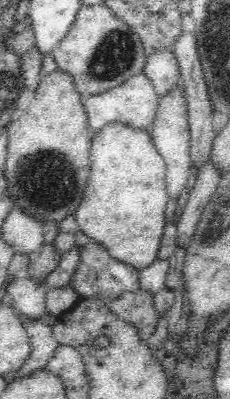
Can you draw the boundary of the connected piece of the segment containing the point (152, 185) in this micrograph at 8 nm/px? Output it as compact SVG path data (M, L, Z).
M120 121L104 125L92 138L91 146L89 150L90 160L92 160L90 178L88 178L84 198L80 201L75 216L80 232L98 244L104 245L110 257L134 266L138 270L146 268L158 259L158 248L166 224L164 210L169 200L166 192L164 159L154 147L152 137L146 130L134 129Z

